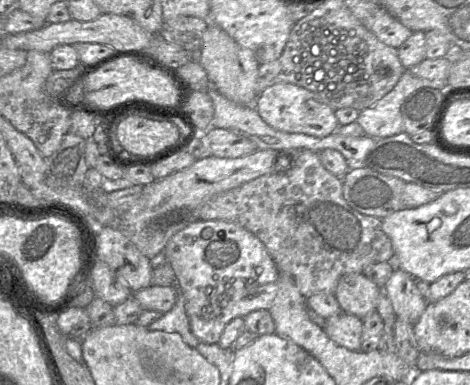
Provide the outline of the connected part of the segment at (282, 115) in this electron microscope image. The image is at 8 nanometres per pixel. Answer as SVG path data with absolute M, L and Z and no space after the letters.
M276 83L267 87L259 94L254 107L269 126L287 133L303 133L323 138L336 132L340 126L335 110L322 102L316 94L291 83Z

